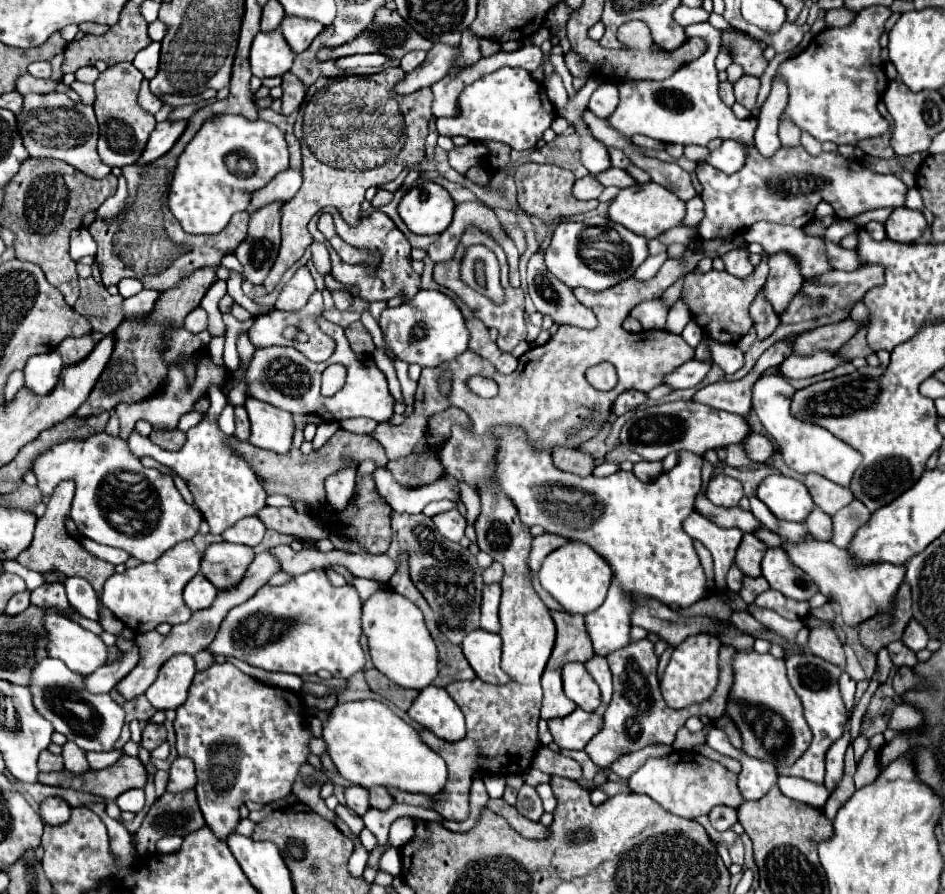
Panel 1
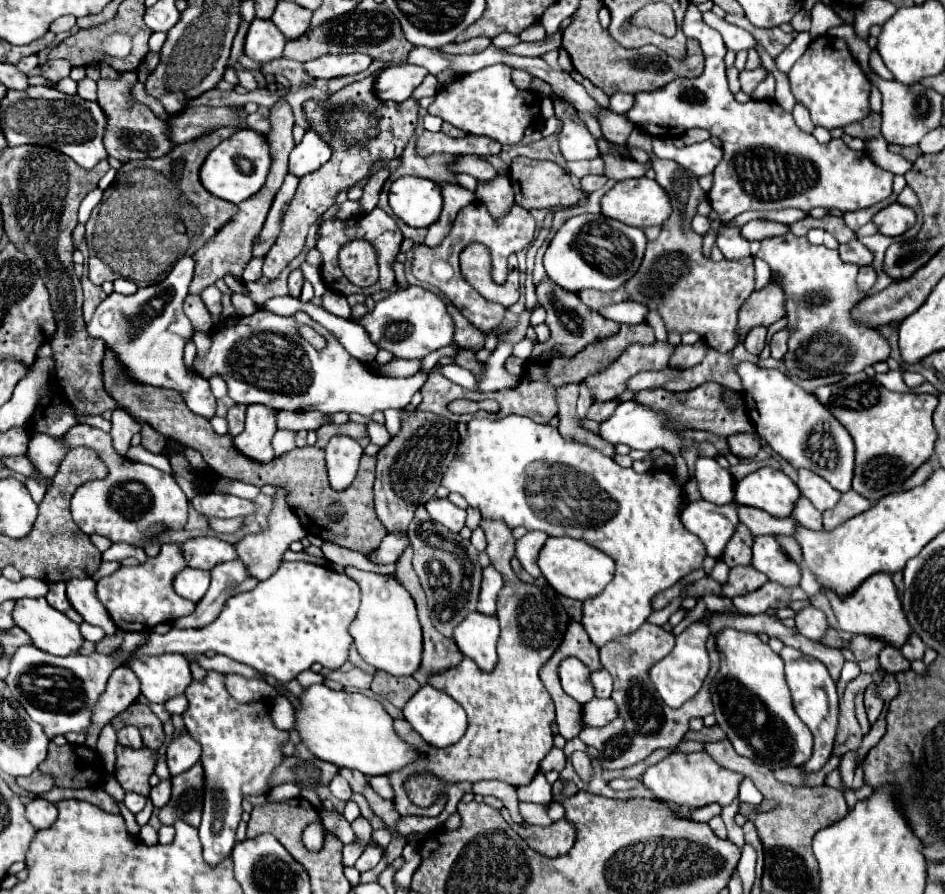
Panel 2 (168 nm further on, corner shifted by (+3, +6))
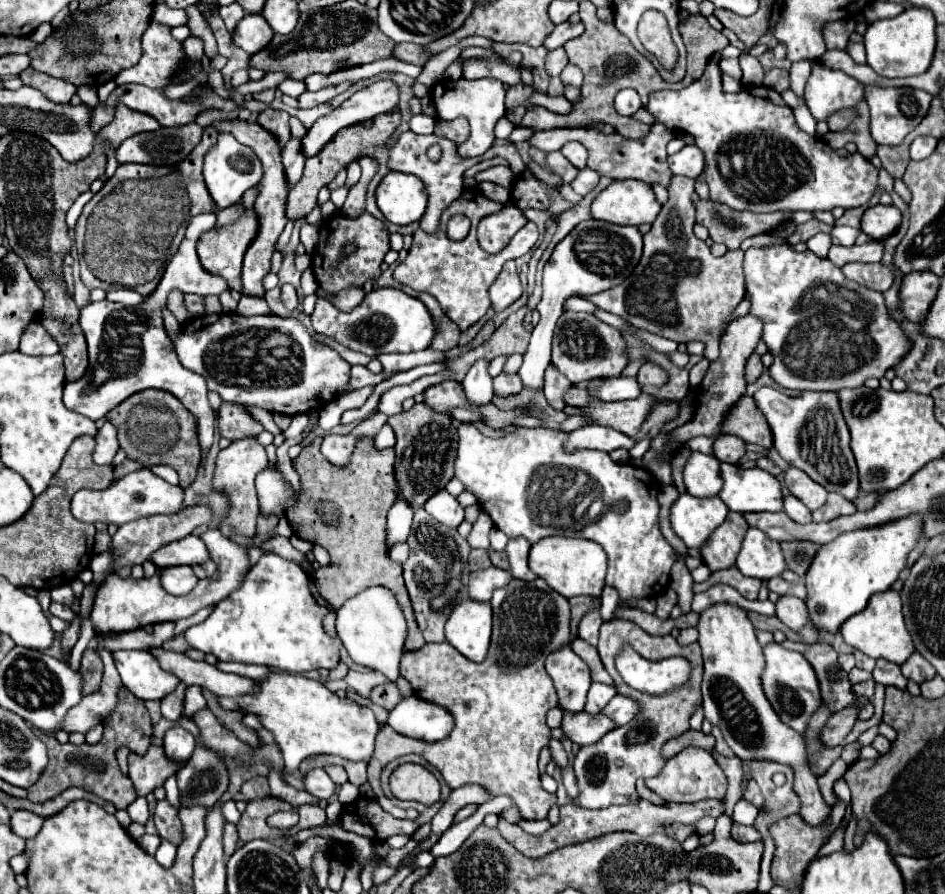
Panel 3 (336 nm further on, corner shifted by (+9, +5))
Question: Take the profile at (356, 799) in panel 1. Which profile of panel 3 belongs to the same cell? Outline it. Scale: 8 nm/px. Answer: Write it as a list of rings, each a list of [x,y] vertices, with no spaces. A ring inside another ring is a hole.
[[[310,769],[302,781],[304,781],[304,791],[314,795],[316,799],[330,799],[334,795],[334,783],[324,769]]]

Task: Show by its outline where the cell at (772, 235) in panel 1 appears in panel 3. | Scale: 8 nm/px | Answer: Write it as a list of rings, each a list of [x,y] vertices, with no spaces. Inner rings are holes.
[[[788,243],[748,249],[744,257],[744,275],[750,313],[762,321],[762,341],[774,357],[768,371],[780,387],[794,391],[840,391],[844,387],[862,387],[870,377],[882,379],[912,347],[912,341],[904,335],[902,327],[890,317],[882,293],[848,281],[842,275],[842,269],[830,263],[830,259],[820,259],[810,251],[796,253]]]

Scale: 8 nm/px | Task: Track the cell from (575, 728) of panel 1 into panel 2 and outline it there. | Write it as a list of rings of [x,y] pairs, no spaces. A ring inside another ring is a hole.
[[[612,698],[608,700],[590,700],[582,706],[582,726],[606,726],[618,714],[616,704]]]

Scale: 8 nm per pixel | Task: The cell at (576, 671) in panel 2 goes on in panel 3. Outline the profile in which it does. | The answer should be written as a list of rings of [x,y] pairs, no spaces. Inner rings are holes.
[[[568,643],[548,655],[546,673],[554,681],[558,693],[558,707],[566,713],[580,713],[584,709],[586,693],[592,683],[590,669],[570,649]]]

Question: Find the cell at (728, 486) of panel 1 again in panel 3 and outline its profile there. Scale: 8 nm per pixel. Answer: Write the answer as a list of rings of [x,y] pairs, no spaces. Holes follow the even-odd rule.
[[[690,453],[684,467],[686,491],[694,497],[714,497],[722,489],[720,461],[714,455]]]

